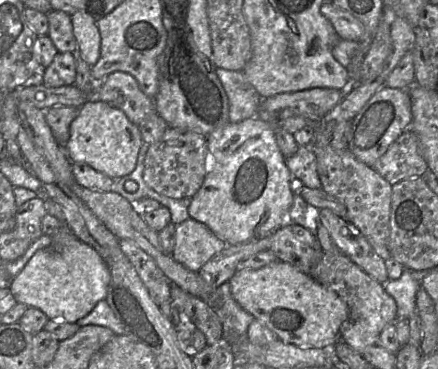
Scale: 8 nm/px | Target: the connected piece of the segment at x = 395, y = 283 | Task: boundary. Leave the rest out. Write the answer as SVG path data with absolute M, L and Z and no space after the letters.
M405 267L402 276L397 280L389 280L384 284L385 290L391 295L397 304L397 320L408 321L415 313L416 295L421 287L421 281L417 281Z

